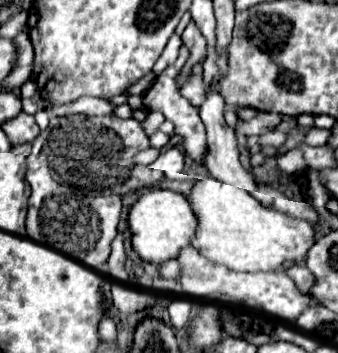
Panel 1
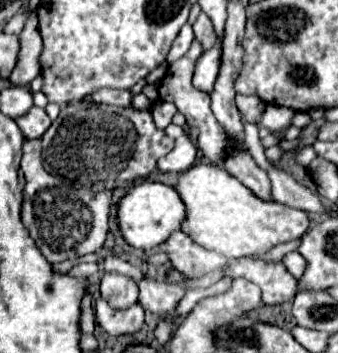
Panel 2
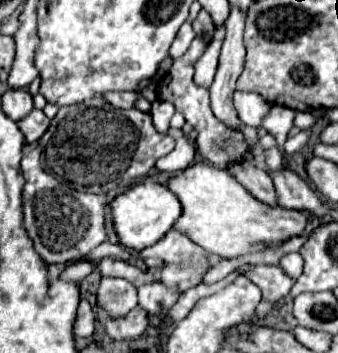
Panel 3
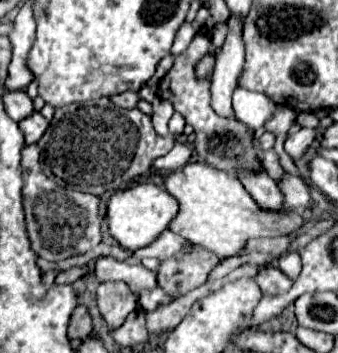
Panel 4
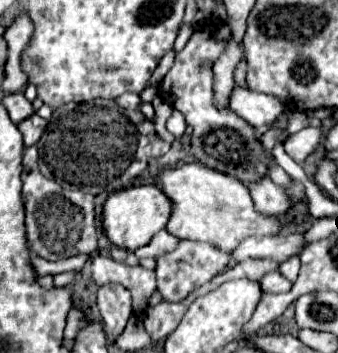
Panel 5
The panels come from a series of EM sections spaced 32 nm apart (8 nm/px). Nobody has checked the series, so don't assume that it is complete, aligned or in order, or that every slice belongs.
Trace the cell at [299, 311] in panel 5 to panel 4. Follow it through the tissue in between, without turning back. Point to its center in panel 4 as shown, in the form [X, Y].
[323, 312]

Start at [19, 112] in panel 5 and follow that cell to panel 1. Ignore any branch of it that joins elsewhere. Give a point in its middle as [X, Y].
[4, 106]

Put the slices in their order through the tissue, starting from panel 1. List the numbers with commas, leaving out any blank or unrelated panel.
1, 2, 3, 4, 5

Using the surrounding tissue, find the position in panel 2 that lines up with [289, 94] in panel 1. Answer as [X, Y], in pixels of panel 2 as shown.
[300, 88]

